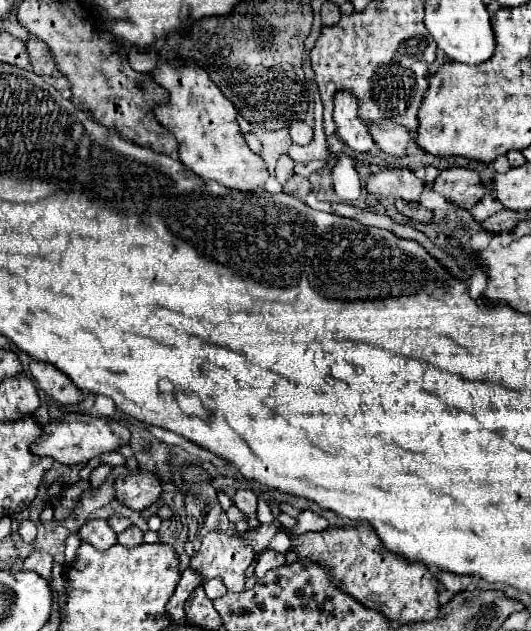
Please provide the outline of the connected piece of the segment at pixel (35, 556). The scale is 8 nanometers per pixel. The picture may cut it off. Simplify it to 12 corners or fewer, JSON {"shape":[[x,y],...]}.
{"shape":[[34,549],[22,569],[36,571],[50,579],[54,559]]}

